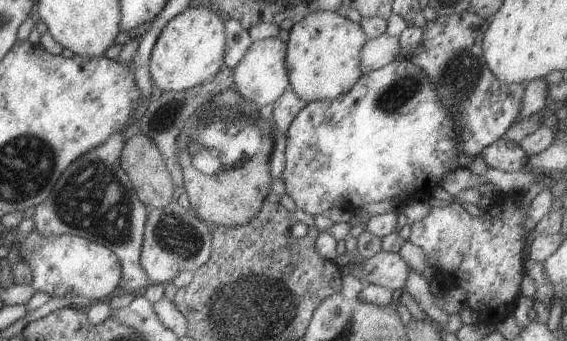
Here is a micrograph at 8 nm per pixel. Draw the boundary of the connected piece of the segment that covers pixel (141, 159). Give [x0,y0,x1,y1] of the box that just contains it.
[119,133,173,208]

